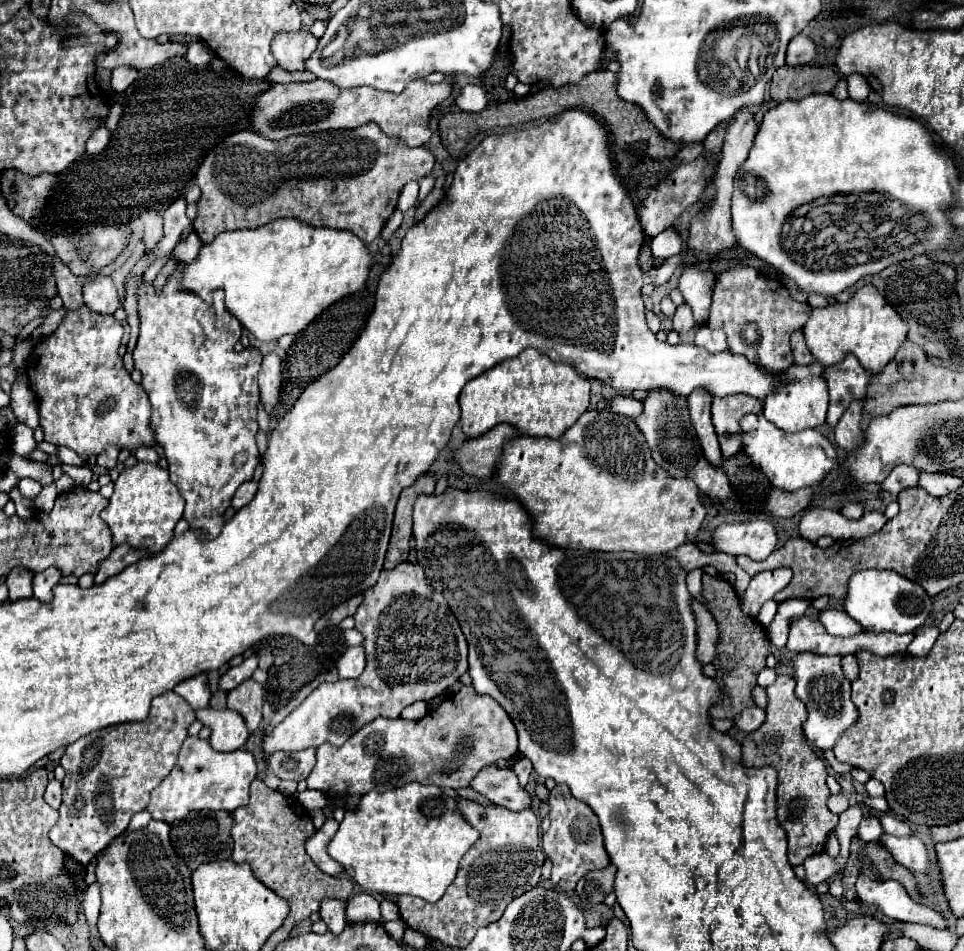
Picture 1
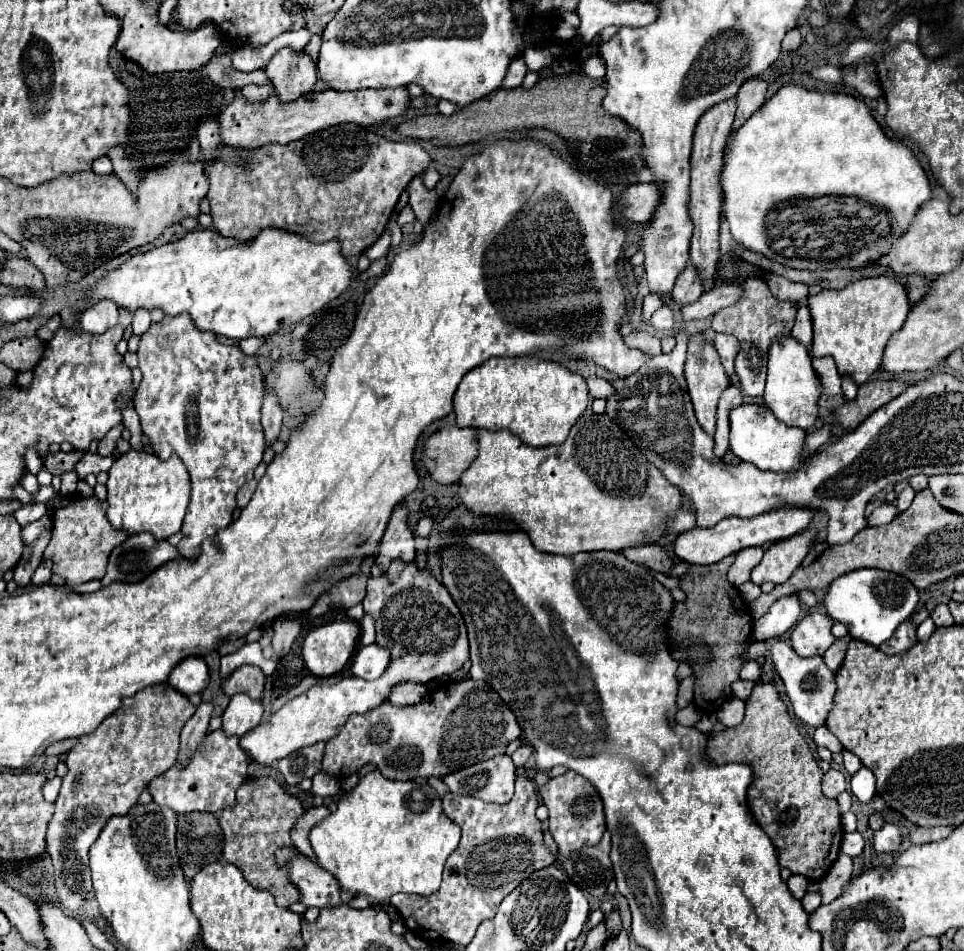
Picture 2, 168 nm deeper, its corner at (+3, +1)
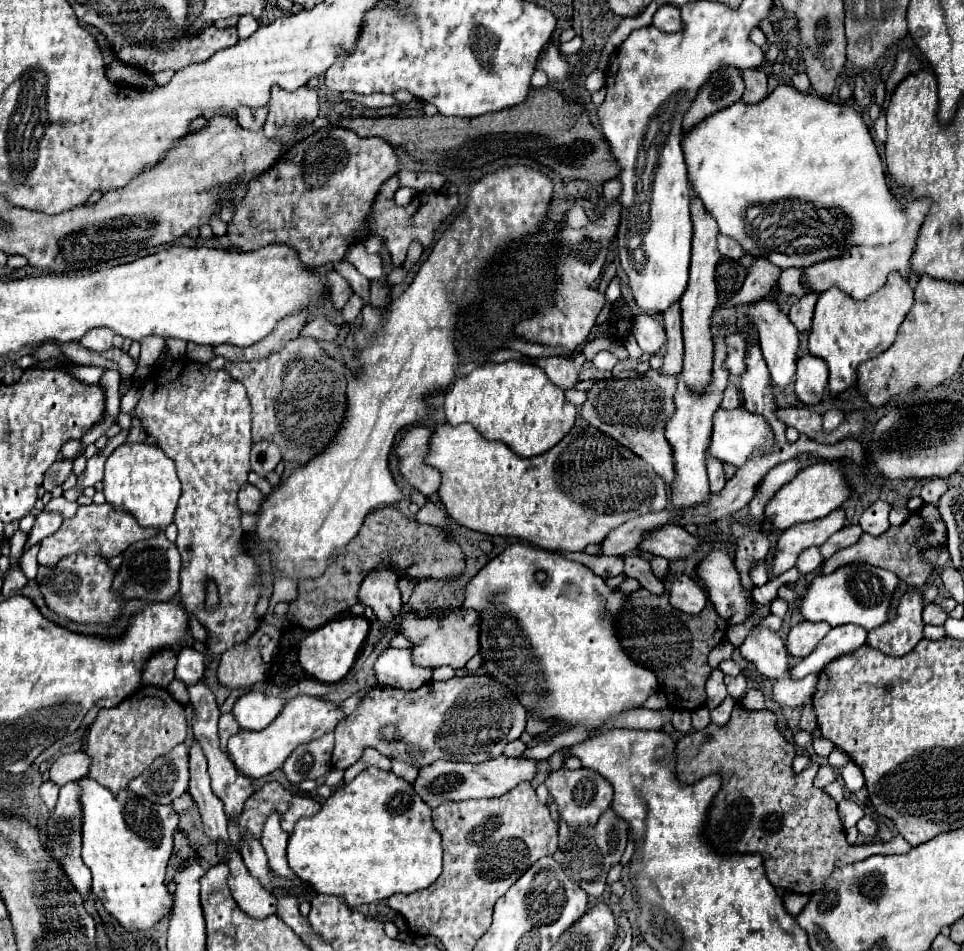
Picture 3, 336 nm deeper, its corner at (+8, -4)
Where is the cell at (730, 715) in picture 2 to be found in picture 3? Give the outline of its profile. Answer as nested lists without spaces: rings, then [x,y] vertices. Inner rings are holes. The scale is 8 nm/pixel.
[[[727,696],[715,710],[711,710],[711,722],[717,724],[717,726],[723,726],[727,724],[727,718],[731,716],[731,710],[735,706],[735,700],[731,696]]]

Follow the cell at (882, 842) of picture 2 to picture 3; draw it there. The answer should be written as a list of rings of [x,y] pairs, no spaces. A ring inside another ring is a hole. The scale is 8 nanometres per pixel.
[[[863,816],[863,818],[857,822],[857,830],[859,830],[863,836],[875,836],[875,834],[877,834],[877,824],[875,824],[869,816]]]

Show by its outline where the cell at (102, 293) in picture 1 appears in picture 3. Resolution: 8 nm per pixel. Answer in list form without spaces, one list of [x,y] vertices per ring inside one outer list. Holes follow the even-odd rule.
[[[95,328],[93,332],[87,332],[87,336],[83,336],[81,346],[93,352],[105,352],[113,346],[113,332],[109,328]]]

